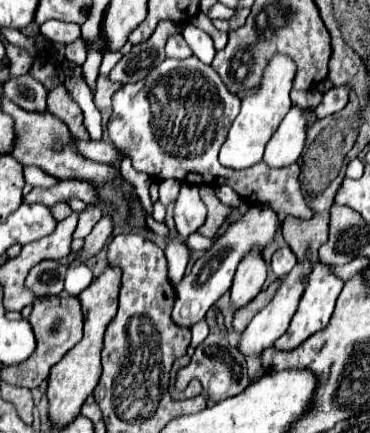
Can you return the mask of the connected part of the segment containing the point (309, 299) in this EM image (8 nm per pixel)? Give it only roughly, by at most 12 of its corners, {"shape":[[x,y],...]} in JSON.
{"shape":[[320,262],[290,328],[274,342],[294,350],[326,328],[342,286]]}

